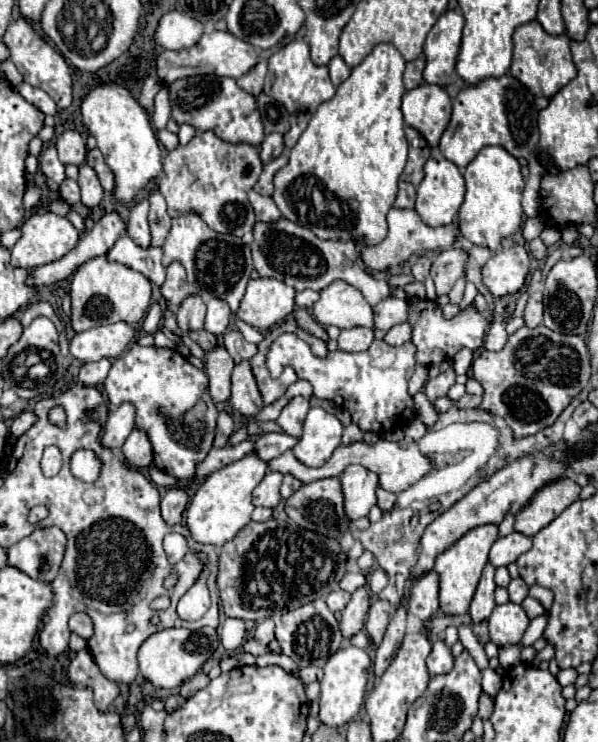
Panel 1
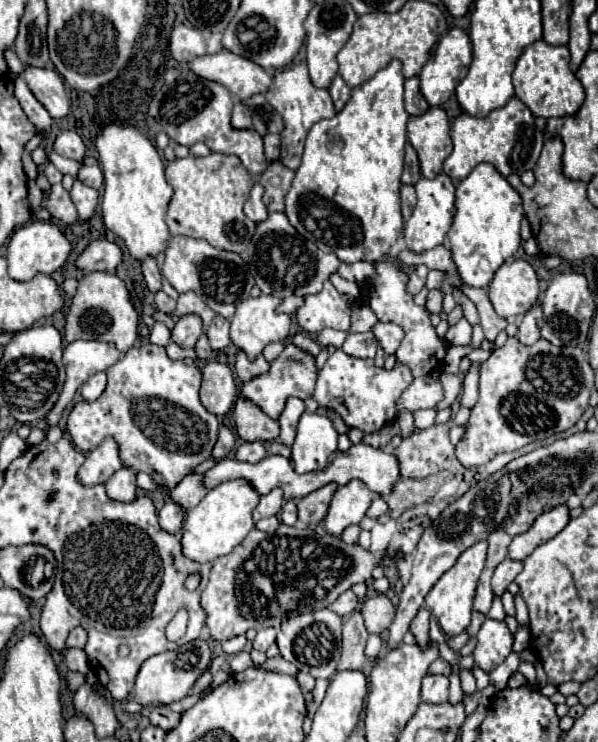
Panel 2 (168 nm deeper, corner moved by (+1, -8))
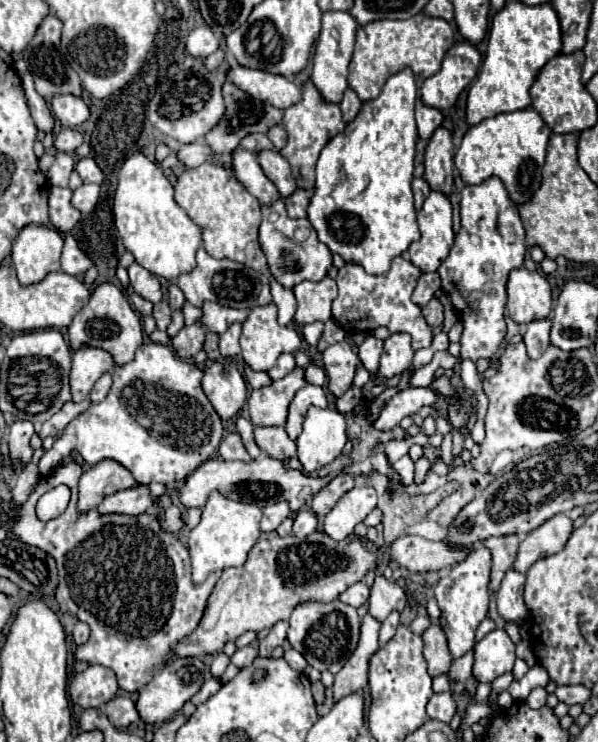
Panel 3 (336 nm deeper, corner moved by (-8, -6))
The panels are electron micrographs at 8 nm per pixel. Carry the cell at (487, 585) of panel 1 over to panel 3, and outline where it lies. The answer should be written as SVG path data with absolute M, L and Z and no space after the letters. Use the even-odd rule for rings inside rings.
M505 535L505 537L489 537L483 541L483 545L491 551L493 557L493 569L491 569L491 583L489 589L497 591L501 579L505 573L513 567L513 561L517 557L517 547L519 539L515 535Z

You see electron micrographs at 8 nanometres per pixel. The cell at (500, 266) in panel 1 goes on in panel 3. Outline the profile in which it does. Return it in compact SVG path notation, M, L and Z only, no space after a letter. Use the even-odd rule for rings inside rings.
M513 269L507 281L507 313L515 323L531 323L549 317L551 285L541 271Z

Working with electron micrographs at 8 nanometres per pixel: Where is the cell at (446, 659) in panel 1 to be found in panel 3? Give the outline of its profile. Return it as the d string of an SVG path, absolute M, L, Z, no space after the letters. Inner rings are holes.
M441 693L441 695L433 695L429 699L429 705L427 705L427 715L429 719L437 719L437 721L443 721L443 723L449 723L453 719L457 711L457 703L453 699L451 693Z

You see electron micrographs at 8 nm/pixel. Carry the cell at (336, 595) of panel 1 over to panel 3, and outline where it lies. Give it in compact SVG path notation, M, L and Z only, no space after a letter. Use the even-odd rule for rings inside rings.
M355 583L355 585L351 585L349 589L345 589L343 593L341 593L341 601L343 603L347 603L347 605L351 605L351 607L361 607L367 599L369 599L369 587L365 585L365 583Z

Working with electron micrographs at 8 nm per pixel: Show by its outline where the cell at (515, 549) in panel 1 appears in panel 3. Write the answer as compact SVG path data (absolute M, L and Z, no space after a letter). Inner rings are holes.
M509 569L501 583L501 589L497 591L497 611L505 623L515 623L521 627L527 619L529 611L523 601L523 587L525 575Z

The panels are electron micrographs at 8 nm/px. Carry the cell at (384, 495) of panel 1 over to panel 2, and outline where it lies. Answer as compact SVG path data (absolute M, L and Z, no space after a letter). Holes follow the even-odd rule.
M376 497L376 499L372 501L372 505L370 505L370 509L366 511L366 517L370 517L370 519L378 519L378 517L384 515L386 511L388 511L386 501L384 501L382 497Z

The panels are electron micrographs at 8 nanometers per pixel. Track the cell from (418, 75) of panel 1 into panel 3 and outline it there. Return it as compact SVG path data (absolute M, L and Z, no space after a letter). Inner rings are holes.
M417 101L415 107L415 117L417 117L417 131L421 139L431 139L431 135L435 133L435 129L441 127L443 123L443 115L439 109L433 107L425 107L421 101Z

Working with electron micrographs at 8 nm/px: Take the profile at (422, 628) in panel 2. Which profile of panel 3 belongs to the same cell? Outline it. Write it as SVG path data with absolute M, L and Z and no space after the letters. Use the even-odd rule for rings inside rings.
M431 625L425 633L423 633L423 641L425 641L425 659L429 665L429 675L437 677L443 673L449 673L449 665L453 661L449 647L447 647L447 637L441 631L439 625Z

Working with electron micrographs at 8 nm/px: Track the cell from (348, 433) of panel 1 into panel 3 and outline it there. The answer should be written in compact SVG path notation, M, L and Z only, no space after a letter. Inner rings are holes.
M415 387L415 389L399 391L395 397L391 397L385 403L379 419L375 421L375 429L389 431L395 425L399 425L403 417L417 413L423 405L433 405L435 401L437 401L437 395L429 387Z

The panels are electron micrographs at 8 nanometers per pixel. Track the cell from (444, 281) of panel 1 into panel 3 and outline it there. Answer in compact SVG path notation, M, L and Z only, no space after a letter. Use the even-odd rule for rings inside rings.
M433 299L427 307L423 307L423 317L425 317L425 321L427 321L427 325L431 329L439 327L443 323L443 307L441 307L441 303L437 299Z

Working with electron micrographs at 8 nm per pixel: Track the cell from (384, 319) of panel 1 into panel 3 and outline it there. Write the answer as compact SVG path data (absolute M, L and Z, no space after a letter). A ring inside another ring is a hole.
M393 333L385 341L385 351L381 355L381 365L377 369L377 377L381 379L391 379L405 371L411 361L413 361L413 347L411 347L411 337L409 333Z

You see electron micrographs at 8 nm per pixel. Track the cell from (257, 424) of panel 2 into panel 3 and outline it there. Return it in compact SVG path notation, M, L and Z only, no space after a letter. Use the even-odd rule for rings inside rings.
M257 427L255 429L255 443L269 457L279 459L285 465L295 455L295 441L291 441L287 437L283 427Z

